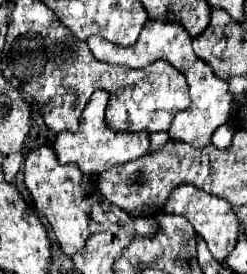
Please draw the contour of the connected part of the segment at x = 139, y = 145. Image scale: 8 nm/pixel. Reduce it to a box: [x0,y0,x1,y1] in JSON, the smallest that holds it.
[53,91,149,175]

